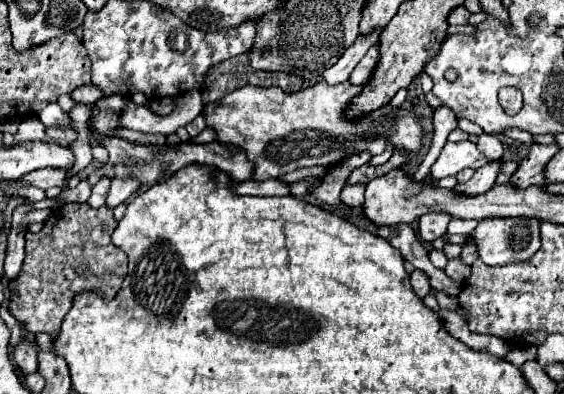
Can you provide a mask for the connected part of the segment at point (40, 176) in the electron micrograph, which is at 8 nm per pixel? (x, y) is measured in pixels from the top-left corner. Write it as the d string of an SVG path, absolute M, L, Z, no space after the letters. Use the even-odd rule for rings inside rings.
M33 170L33 174L27 174L25 178L21 178L25 184L29 186L37 186L41 190L59 186L65 186L65 178L67 178L69 170Z

